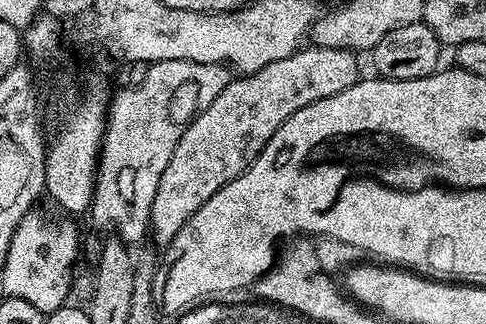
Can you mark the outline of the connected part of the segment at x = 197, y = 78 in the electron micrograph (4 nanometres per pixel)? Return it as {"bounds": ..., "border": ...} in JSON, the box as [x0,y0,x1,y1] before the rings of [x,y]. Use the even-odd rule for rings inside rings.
{"bounds":[88,59,232,245],"border":[[[173,59],[172,61],[160,61],[159,63],[151,63],[144,75],[144,81],[135,88],[124,87],[117,93],[118,96],[114,100],[110,99],[105,119],[105,131],[102,137],[102,154],[98,164],[98,177],[95,181],[94,202],[88,210],[88,218],[95,223],[102,231],[110,231],[117,238],[121,239],[127,245],[135,245],[142,238],[147,238],[150,229],[150,210],[152,209],[152,197],[156,197],[156,185],[160,185],[160,176],[164,174],[165,167],[168,166],[168,160],[172,157],[172,149],[176,149],[176,141],[180,141],[180,137],[184,137],[184,129],[188,129],[188,125],[194,118],[204,109],[208,109],[208,105],[212,105],[212,101],[216,101],[216,97],[220,97],[220,93],[230,84],[232,78],[231,68],[221,63],[197,63],[196,61],[180,61]]]}

